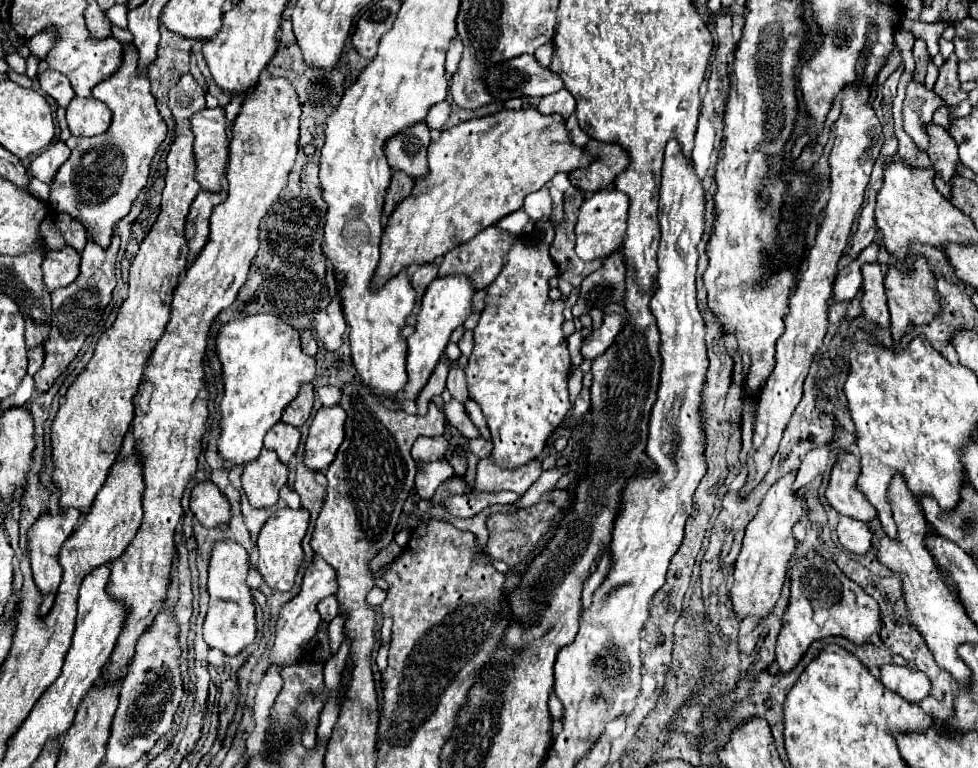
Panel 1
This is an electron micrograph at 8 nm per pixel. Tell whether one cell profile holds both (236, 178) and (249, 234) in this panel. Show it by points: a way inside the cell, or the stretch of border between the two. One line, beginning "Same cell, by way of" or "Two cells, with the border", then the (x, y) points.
Same cell, by way of (244, 206)

